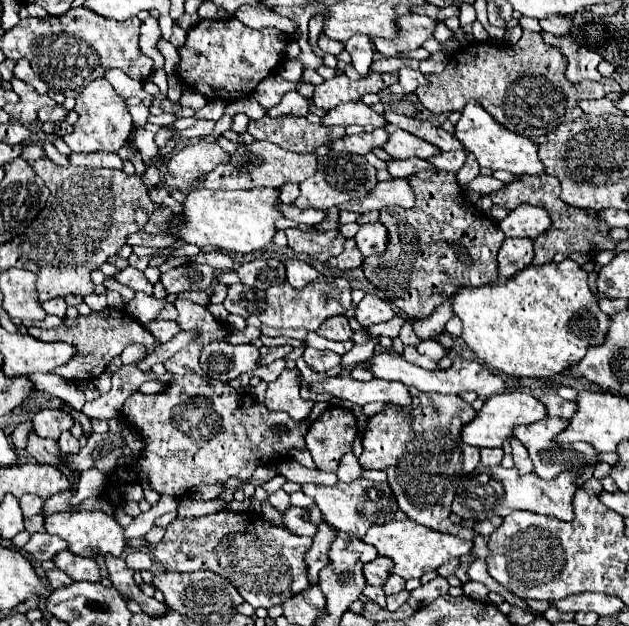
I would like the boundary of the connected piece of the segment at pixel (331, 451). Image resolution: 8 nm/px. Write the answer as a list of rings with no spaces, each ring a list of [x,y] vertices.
[[[330,407],[308,427],[304,441],[320,471],[336,471],[340,457],[352,451],[356,419],[348,409]]]

